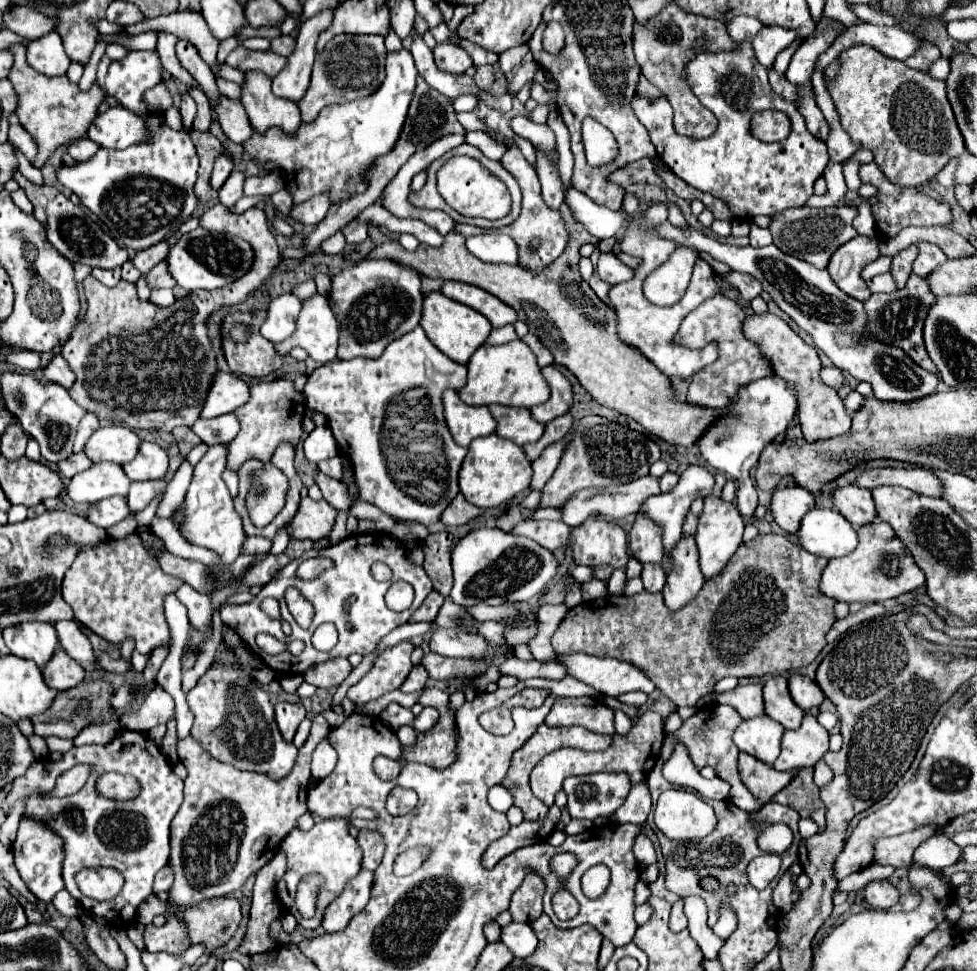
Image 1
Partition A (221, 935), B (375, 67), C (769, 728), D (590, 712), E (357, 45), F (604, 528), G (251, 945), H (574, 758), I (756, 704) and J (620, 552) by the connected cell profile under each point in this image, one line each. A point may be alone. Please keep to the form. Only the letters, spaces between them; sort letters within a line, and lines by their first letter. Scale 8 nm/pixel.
A
B E
C
D
F J
G
H
I

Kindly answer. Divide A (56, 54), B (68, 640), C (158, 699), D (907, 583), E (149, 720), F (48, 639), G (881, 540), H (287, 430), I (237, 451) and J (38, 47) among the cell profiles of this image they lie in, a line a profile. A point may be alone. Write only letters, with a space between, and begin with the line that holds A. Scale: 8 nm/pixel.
A J
B
C E
D G
F
H I

